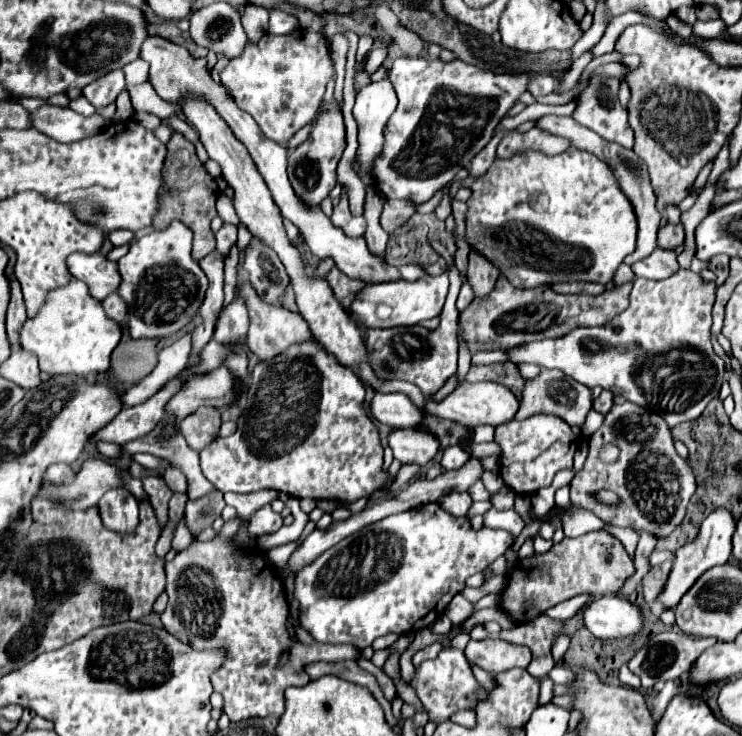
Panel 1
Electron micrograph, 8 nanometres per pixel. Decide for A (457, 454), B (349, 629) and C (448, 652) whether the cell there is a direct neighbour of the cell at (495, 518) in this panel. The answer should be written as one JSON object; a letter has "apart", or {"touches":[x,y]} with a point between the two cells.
{"A":"apart","B":{"touches":[501,528]},"C":"apart"}

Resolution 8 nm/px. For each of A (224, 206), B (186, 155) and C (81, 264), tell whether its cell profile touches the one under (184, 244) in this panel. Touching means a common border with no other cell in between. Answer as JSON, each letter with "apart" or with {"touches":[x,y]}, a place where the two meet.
{"A":"apart","B":{"touches":[188,229]},"C":{"touches":[119,277]}}

